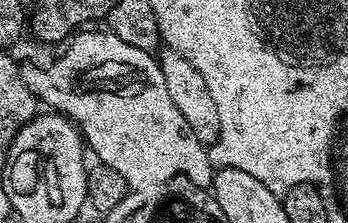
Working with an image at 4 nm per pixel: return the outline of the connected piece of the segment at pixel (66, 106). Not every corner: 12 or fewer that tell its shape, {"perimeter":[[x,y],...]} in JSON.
{"perimeter":[[86,28],[19,71],[131,189],[215,169],[157,57]]}

